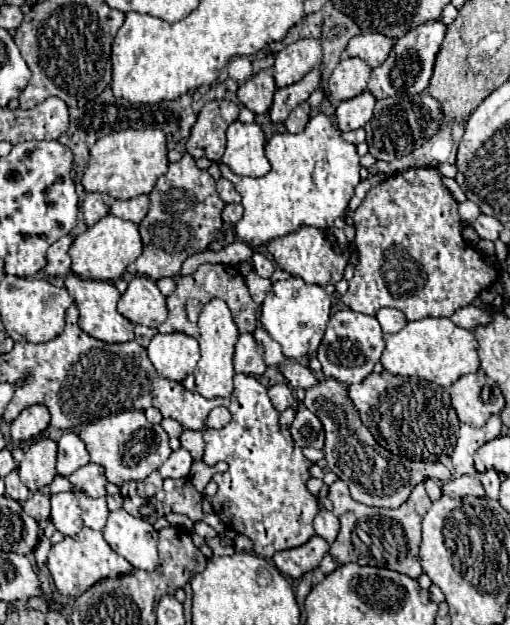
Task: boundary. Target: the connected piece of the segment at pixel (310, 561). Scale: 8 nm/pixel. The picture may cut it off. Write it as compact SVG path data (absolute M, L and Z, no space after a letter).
M312 536L306 544L296 546L296 548L288 548L282 552L276 552L272 556L276 568L290 576L290 578L300 578L302 574L318 568L320 560L324 558L324 554L328 552L330 544L326 544L326 540L322 540L320 536Z

